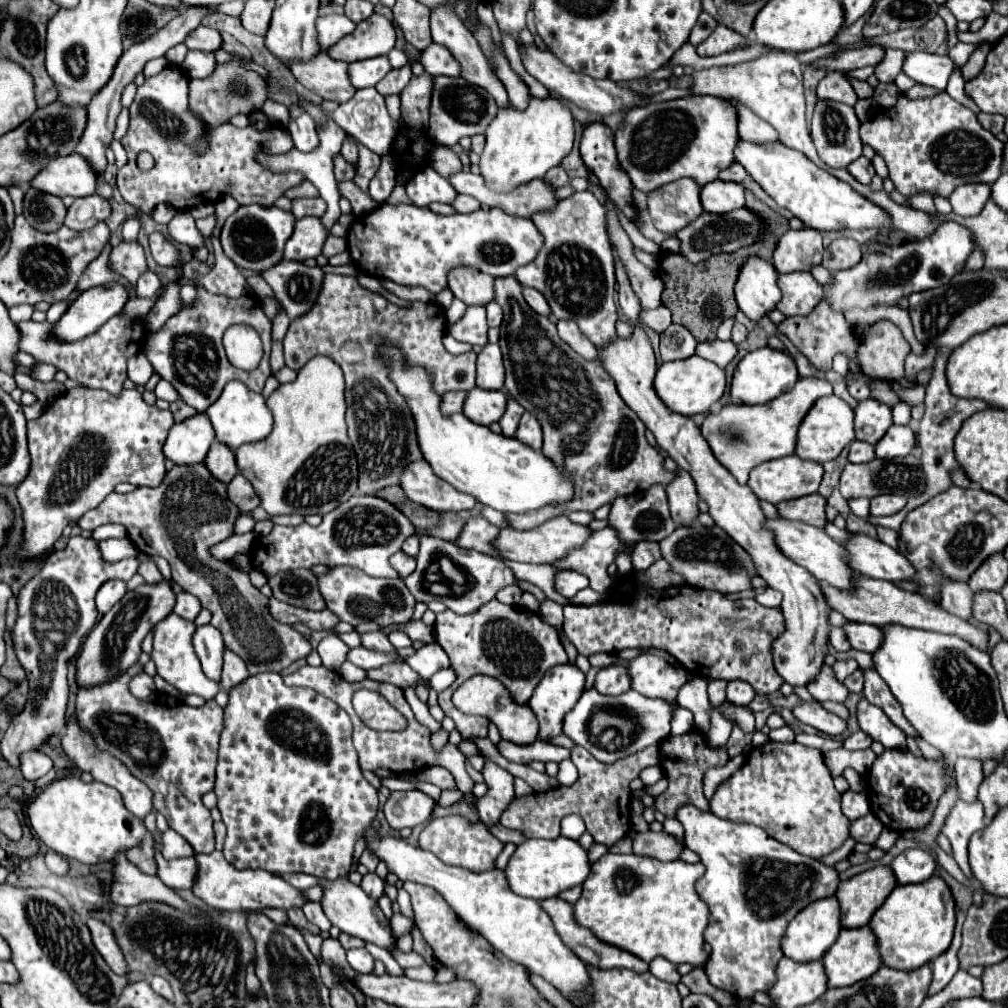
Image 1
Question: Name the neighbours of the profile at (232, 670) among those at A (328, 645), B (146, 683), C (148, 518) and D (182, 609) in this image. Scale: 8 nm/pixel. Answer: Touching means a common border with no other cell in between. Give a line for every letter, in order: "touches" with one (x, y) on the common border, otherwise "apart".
A: apart
B: apart
C: touches (241, 659)
D: apart

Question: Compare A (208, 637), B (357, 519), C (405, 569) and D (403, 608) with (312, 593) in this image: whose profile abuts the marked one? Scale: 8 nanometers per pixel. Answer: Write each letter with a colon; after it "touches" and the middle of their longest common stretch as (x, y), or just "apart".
A: apart
B: touches (288, 570)
C: apart
D: touches (320, 593)

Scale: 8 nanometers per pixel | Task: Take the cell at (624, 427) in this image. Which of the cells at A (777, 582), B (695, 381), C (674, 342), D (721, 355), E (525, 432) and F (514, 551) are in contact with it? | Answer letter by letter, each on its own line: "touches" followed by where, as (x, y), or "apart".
A: touches (621, 396)
B: apart
C: apart
D: apart
E: touches (539, 425)
F: touches (539, 524)

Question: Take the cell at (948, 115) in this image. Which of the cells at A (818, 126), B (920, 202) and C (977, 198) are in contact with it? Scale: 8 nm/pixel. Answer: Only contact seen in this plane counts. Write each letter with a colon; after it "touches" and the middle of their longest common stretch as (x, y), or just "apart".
A: touches (858, 135)
B: touches (920, 193)
C: touches (968, 183)

